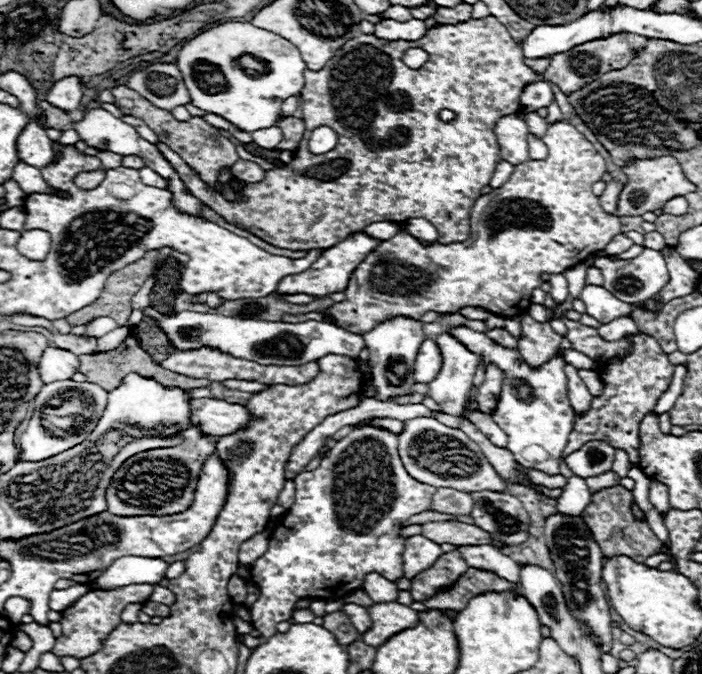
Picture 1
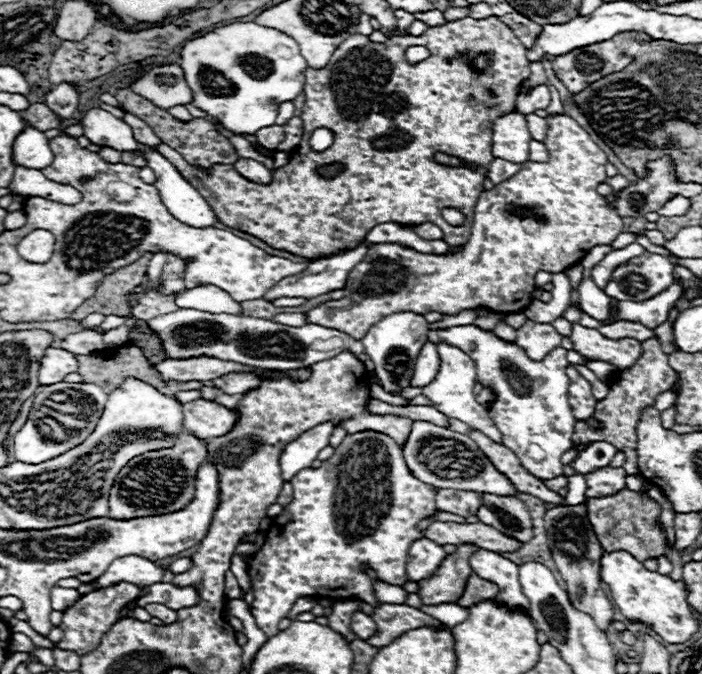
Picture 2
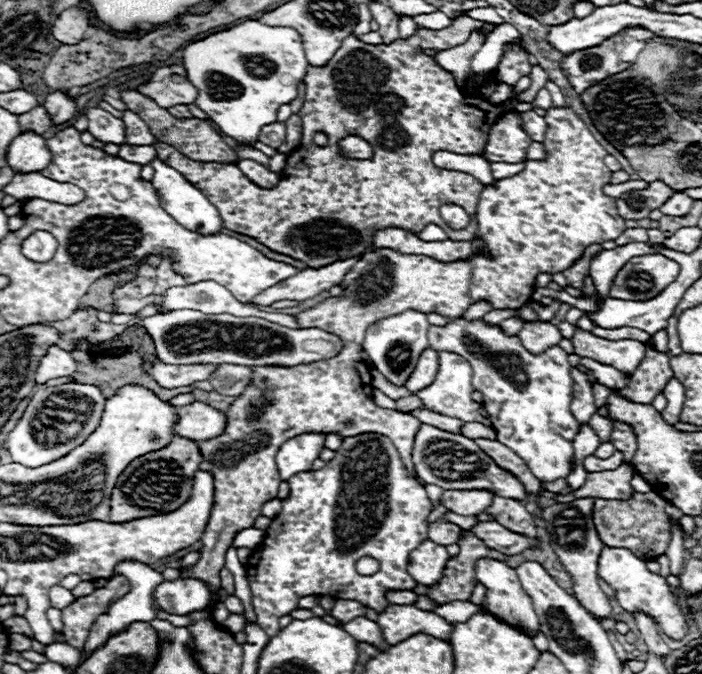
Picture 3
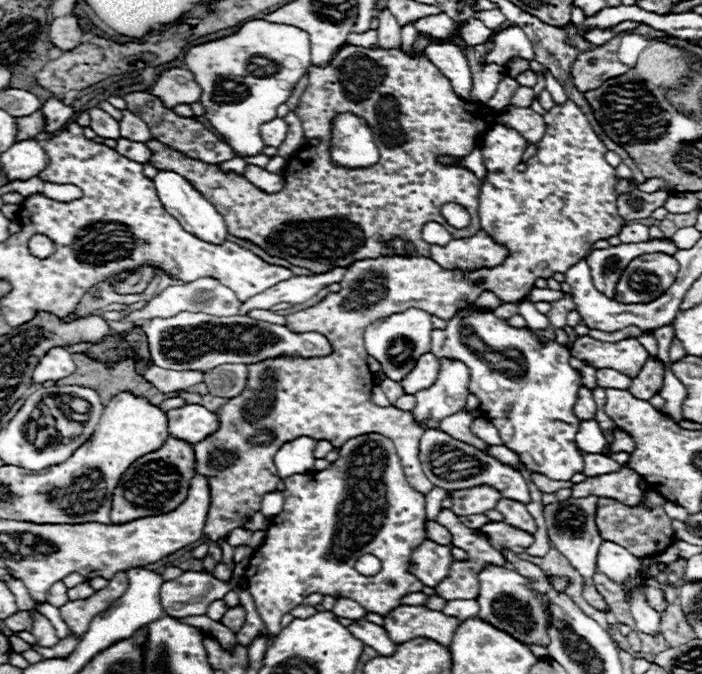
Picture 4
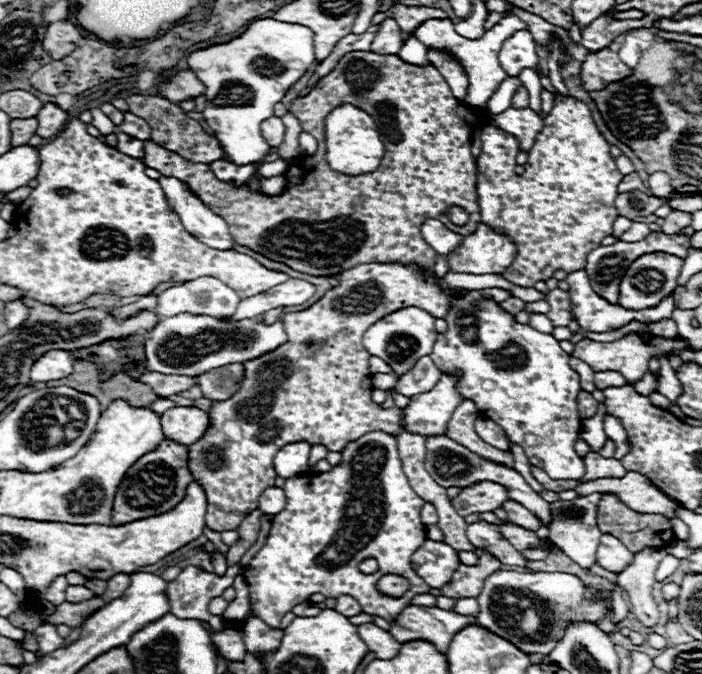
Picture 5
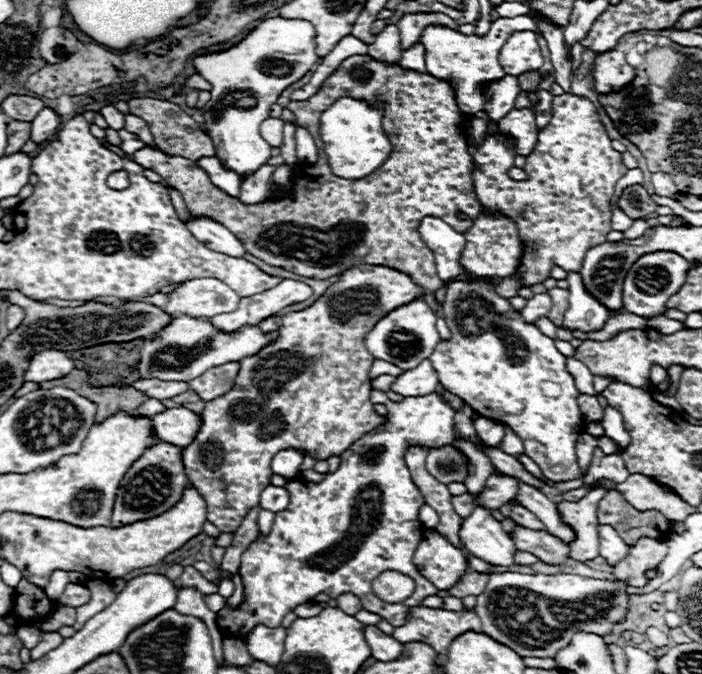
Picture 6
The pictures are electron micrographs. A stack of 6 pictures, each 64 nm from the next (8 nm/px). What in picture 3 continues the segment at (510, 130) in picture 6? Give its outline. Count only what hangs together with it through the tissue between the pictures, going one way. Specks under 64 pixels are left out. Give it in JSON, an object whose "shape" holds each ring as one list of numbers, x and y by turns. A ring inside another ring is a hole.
{"shape":[[520,112,520,118,524,122,524,130,528,132,528,136,536,142,542,142,544,140,544,134,546,134,546,122,542,116,538,116,536,112]]}

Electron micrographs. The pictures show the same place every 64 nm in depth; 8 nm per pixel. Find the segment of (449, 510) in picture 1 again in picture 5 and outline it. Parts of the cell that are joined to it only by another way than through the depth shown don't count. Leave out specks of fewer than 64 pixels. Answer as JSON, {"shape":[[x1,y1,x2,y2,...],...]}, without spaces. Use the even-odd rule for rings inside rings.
{"shape":[[480,482,476,486,460,490,460,494,452,500,452,506,460,516,476,514,476,512,492,512,500,508,508,500,506,488,496,482]]}

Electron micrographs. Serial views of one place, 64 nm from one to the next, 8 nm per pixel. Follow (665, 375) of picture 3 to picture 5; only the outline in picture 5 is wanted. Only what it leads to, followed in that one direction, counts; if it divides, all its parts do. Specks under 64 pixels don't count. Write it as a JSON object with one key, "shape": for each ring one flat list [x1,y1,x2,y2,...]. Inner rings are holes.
{"shape":[[648,370,636,384,632,384,632,388,634,388,638,394,642,394,642,396,650,396,650,394,656,392,656,388,658,388,658,378]]}

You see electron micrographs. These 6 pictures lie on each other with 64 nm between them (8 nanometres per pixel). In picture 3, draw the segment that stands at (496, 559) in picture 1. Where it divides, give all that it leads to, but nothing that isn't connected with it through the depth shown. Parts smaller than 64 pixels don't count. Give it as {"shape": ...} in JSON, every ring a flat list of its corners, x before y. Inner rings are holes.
{"shape":[[480,558,476,562,476,578,478,578,478,582,482,582,488,588,488,596,482,604,486,610,490,610,492,614,496,614,498,618,502,618,510,624,518,624,518,626,526,628,530,634,538,632,538,616,534,612,532,600,524,592,514,568,510,568,506,562,494,560,494,558]]}

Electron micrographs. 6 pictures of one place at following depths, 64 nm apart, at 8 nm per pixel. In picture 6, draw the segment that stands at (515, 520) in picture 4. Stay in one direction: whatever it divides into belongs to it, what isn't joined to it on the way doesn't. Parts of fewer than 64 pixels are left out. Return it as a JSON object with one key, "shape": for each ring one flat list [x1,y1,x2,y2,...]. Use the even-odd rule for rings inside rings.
{"shape":[[514,504,512,506,512,512,510,512,510,518,518,524,518,526,524,526,524,528,532,528,532,530,546,530,544,524,530,512,526,510,524,506,520,504]]}

